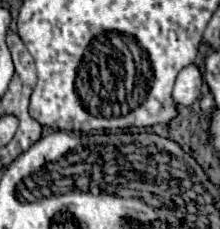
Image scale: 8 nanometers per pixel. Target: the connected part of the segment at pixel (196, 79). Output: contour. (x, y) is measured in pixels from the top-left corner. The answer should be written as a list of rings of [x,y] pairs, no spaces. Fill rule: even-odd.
[[[188,65],[176,77],[172,99],[176,101],[178,107],[190,107],[200,97],[200,89],[202,89],[202,73],[198,71],[196,65]]]

